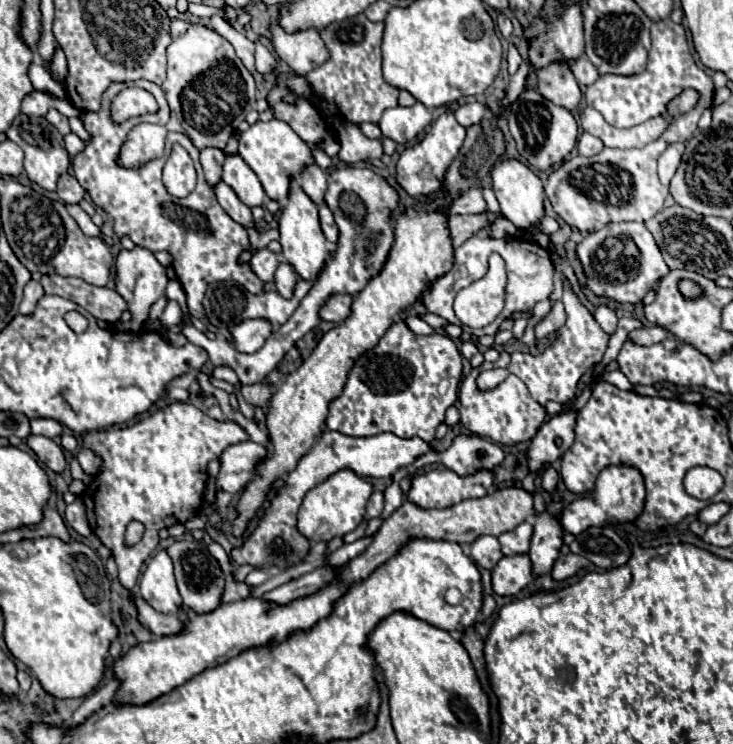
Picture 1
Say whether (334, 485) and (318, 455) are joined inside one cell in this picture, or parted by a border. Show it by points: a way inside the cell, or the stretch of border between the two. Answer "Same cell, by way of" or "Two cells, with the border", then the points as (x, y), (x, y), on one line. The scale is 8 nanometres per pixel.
Two cells, with the border (297, 525), (298, 511), (305, 494), (311, 488), (321, 484), (321, 482), (325, 482), (335, 472), (349, 469), (355, 472), (357, 476), (369, 480)

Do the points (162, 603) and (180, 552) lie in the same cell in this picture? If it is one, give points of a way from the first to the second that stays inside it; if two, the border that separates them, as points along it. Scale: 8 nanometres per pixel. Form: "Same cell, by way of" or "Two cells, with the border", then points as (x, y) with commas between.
Two cells, with the border (165, 547), (167, 554), (170, 556), (170, 561), (173, 561), (174, 564), (174, 577), (176, 578), (183, 606)

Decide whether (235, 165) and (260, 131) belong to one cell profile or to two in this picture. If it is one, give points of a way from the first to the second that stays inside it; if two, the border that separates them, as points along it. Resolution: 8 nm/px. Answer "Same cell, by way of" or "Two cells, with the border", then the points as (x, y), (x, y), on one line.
Two cells, with the border (238, 153), (261, 181), (267, 198)

